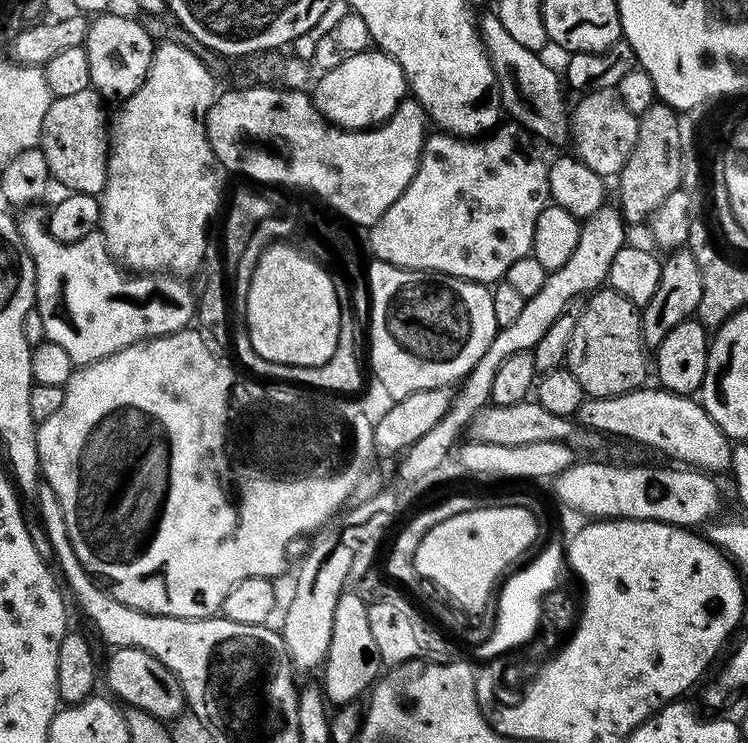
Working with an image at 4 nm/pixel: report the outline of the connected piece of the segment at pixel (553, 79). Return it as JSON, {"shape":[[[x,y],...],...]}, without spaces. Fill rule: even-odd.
{"shape":[[[490,10],[478,20],[480,30],[480,40],[484,44],[486,54],[490,58],[490,66],[496,75],[496,86],[498,95],[502,101],[502,108],[505,113],[508,112],[513,121],[519,124],[521,128],[527,128],[535,137],[542,136],[546,140],[568,140],[570,136],[570,100],[564,97],[566,93],[565,85],[562,83],[562,76],[559,71],[556,72],[543,60],[540,52],[532,52],[530,49],[522,46],[517,39],[502,26],[497,13]]]}

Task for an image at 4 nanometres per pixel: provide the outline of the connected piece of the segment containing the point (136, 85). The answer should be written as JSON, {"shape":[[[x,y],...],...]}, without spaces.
{"shape":[[[100,14],[88,25],[88,38],[83,44],[90,58],[90,82],[105,101],[127,101],[144,85],[148,67],[152,65],[154,39],[136,20],[124,16]]]}

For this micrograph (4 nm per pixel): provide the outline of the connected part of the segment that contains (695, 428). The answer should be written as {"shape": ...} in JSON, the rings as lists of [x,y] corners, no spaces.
{"shape":[[[645,386],[626,394],[606,398],[589,396],[576,411],[574,419],[581,429],[589,428],[592,432],[605,432],[608,436],[621,436],[624,440],[633,440],[644,448],[653,448],[654,451],[669,456],[672,459],[669,461],[677,465],[695,468],[701,472],[717,474],[716,472],[722,471],[723,468],[725,471],[732,463],[732,444],[728,435],[714,422],[714,418],[710,418],[710,414],[706,414],[699,399],[680,396],[677,392],[668,391],[667,388]]]}

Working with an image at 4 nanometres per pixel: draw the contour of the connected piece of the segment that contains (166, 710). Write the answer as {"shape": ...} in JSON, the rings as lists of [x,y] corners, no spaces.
{"shape":[[[134,647],[113,649],[110,658],[102,668],[102,678],[113,697],[118,696],[127,707],[146,710],[159,720],[167,720],[185,709],[186,701],[180,680],[164,663],[153,655]]]}

